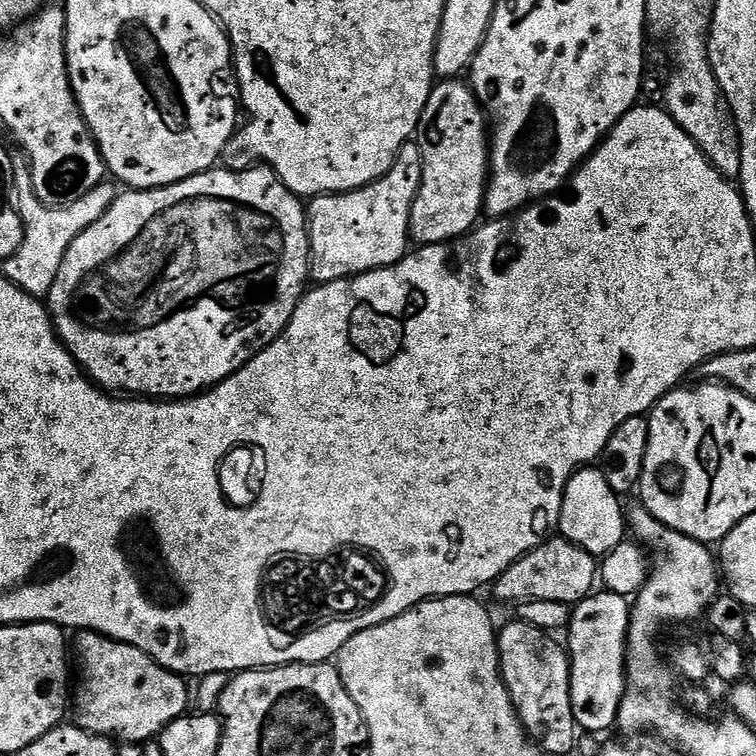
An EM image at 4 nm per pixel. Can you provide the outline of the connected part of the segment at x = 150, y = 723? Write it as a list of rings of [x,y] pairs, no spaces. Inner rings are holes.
[[[87,630],[77,631],[73,636],[76,637],[71,637],[70,648],[74,653],[75,671],[76,668],[80,671],[80,681],[74,684],[70,716],[82,731],[117,741],[129,740],[140,746],[155,741],[172,720],[189,711],[189,681],[154,662],[146,650]]]

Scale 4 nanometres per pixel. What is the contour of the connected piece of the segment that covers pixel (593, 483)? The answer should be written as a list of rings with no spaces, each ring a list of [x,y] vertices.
[[[596,466],[577,468],[566,482],[558,532],[561,537],[586,550],[590,555],[603,558],[614,546],[625,543],[626,508],[620,505],[621,497],[610,490],[610,482],[606,482],[604,473]]]

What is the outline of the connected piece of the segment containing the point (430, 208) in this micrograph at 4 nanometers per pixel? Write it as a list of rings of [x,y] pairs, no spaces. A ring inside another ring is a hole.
[[[444,78],[433,87],[414,142],[420,148],[424,165],[422,186],[410,214],[411,239],[423,246],[446,244],[467,236],[481,219],[484,190],[488,187],[490,124],[479,100],[463,79]]]

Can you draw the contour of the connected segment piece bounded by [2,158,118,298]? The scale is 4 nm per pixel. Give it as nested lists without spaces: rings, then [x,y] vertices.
[[[13,159],[12,165],[14,166],[14,186],[18,193],[20,217],[24,223],[24,237],[22,246],[18,246],[16,253],[10,259],[3,261],[2,275],[26,294],[44,298],[47,297],[50,286],[54,286],[54,278],[58,278],[58,270],[62,270],[62,258],[66,258],[74,238],[78,238],[78,234],[94,226],[98,218],[108,213],[109,206],[118,195],[118,188],[115,183],[105,182],[94,190],[90,190],[90,194],[74,202],[64,204],[60,208],[51,208],[36,197],[27,160]]]

